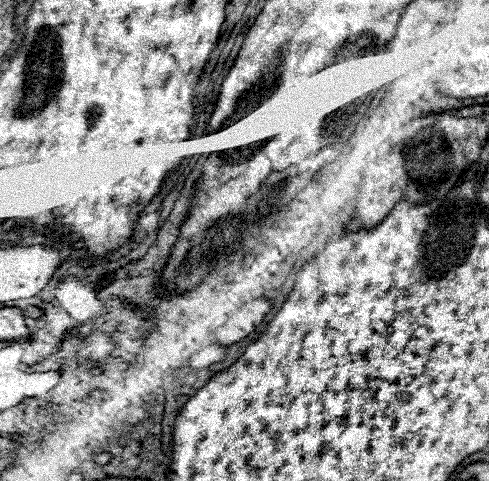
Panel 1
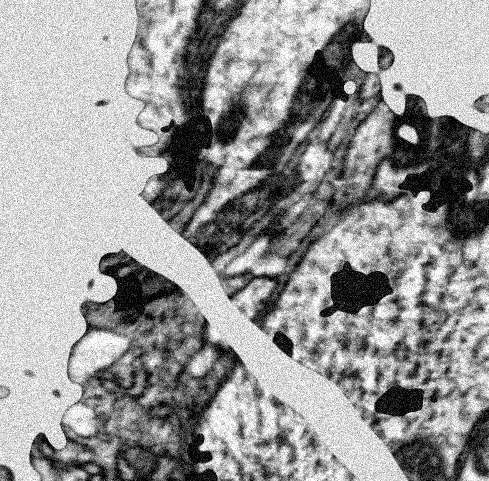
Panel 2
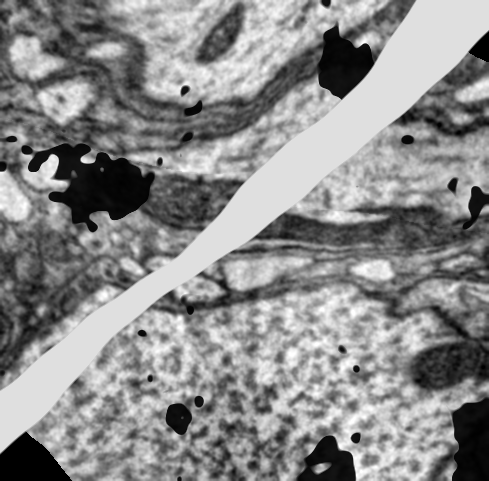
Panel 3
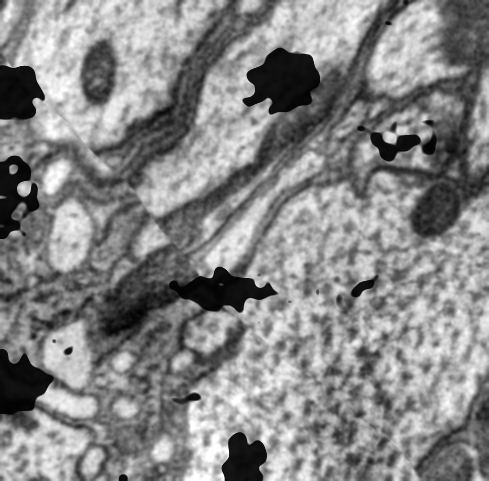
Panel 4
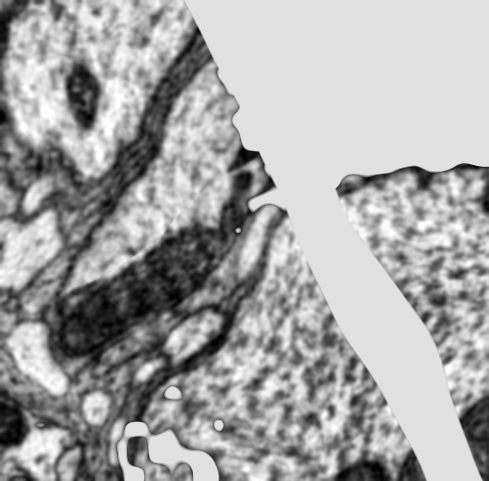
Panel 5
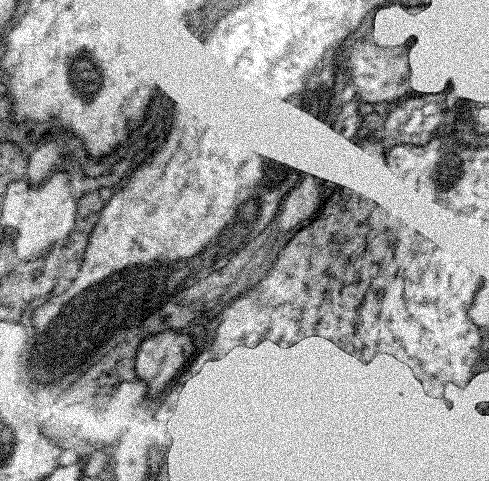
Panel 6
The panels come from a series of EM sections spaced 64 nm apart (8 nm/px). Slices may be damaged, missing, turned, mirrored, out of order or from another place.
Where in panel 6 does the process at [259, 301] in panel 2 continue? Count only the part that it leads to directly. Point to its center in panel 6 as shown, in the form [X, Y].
[159, 360]

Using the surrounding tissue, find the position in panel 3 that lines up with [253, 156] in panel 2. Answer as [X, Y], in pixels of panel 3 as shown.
[334, 221]

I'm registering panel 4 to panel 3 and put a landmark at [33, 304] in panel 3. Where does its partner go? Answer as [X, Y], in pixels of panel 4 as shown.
[155, 460]

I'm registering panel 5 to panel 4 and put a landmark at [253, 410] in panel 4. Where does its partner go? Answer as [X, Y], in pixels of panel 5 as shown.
[206, 406]

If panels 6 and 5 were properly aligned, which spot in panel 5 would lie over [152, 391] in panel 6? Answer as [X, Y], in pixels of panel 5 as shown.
[163, 372]

